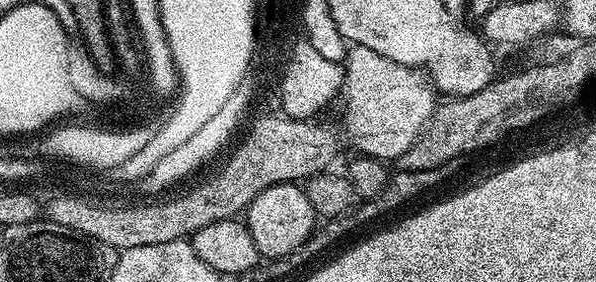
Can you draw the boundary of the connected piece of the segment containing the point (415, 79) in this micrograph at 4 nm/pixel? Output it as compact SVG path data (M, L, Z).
M359 44L347 47L344 61L346 113L342 124L355 153L383 162L397 161L415 142L436 111L433 83L417 68L406 68L376 50Z

